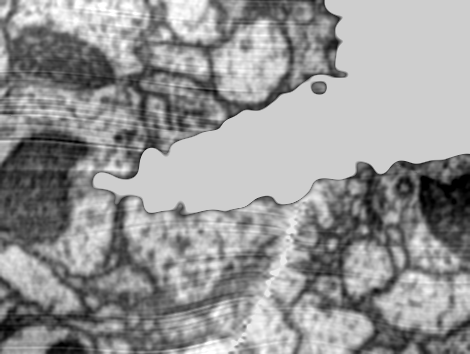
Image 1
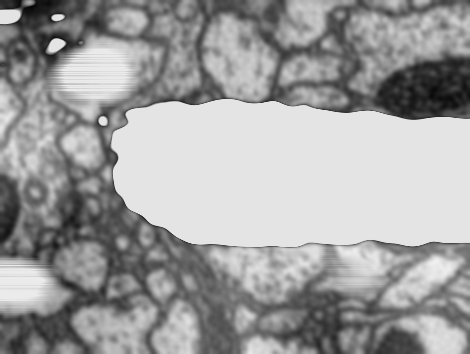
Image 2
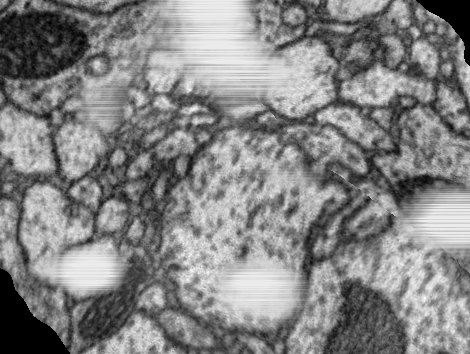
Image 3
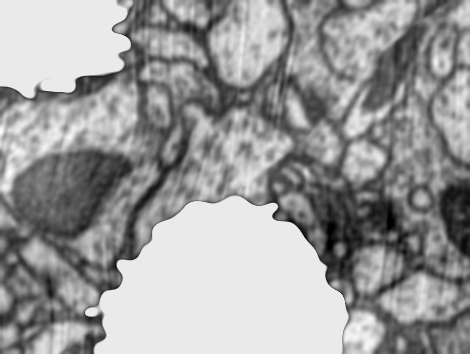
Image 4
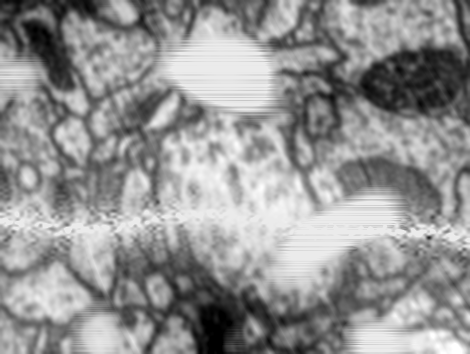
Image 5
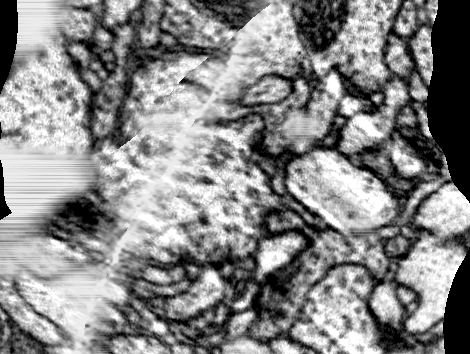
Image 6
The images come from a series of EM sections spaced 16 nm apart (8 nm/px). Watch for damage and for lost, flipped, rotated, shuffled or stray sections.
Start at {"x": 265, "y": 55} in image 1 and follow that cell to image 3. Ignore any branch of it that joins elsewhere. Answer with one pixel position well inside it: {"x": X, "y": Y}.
{"x": 302, "y": 87}

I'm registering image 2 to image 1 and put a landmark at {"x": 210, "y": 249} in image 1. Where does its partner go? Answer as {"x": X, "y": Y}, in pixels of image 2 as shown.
{"x": 252, "y": 269}

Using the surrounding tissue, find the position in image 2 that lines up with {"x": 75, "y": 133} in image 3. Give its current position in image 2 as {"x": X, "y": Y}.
{"x": 67, "y": 255}

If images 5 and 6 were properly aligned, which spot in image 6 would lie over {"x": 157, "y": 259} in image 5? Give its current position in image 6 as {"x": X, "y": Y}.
{"x": 138, "y": 291}

